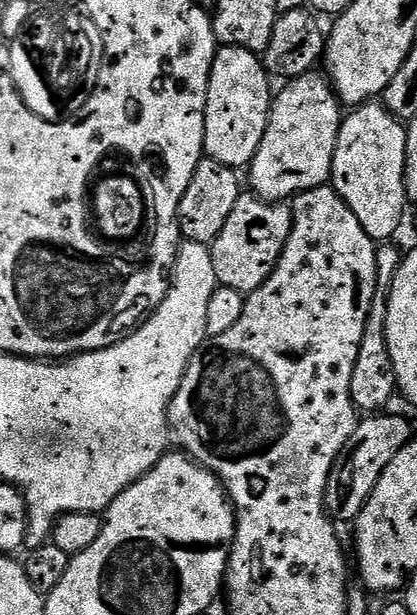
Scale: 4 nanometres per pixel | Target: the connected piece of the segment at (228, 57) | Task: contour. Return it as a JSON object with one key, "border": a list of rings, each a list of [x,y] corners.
{"border":[[[223,46],[216,51],[205,106],[203,150],[206,159],[236,170],[250,165],[257,154],[257,146],[261,146],[261,138],[265,138],[273,99],[271,83],[272,77],[256,53],[237,46]]]}

